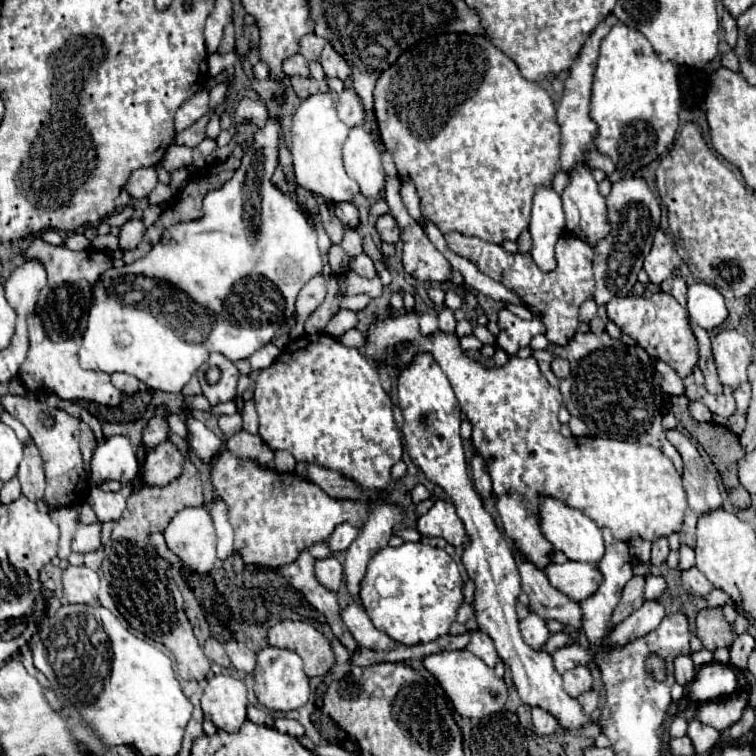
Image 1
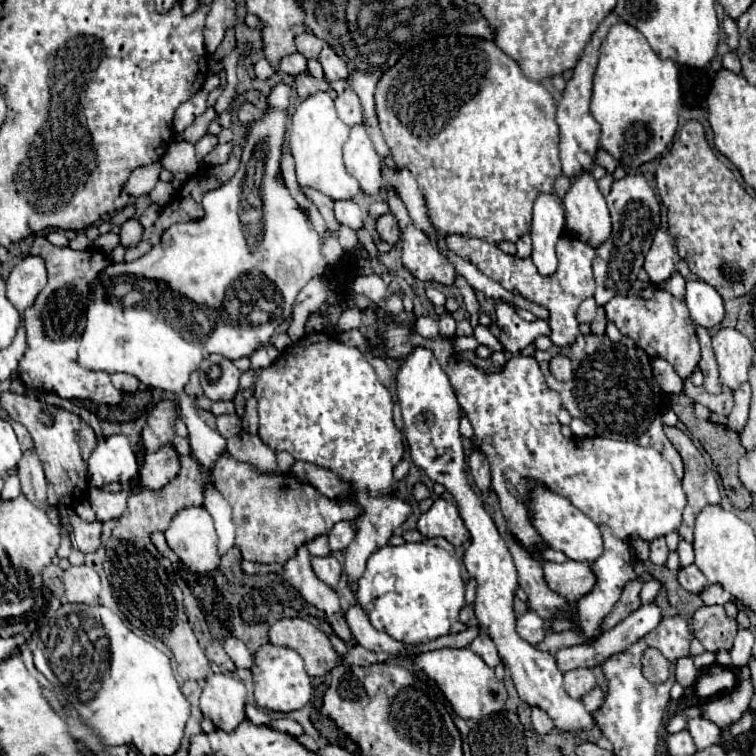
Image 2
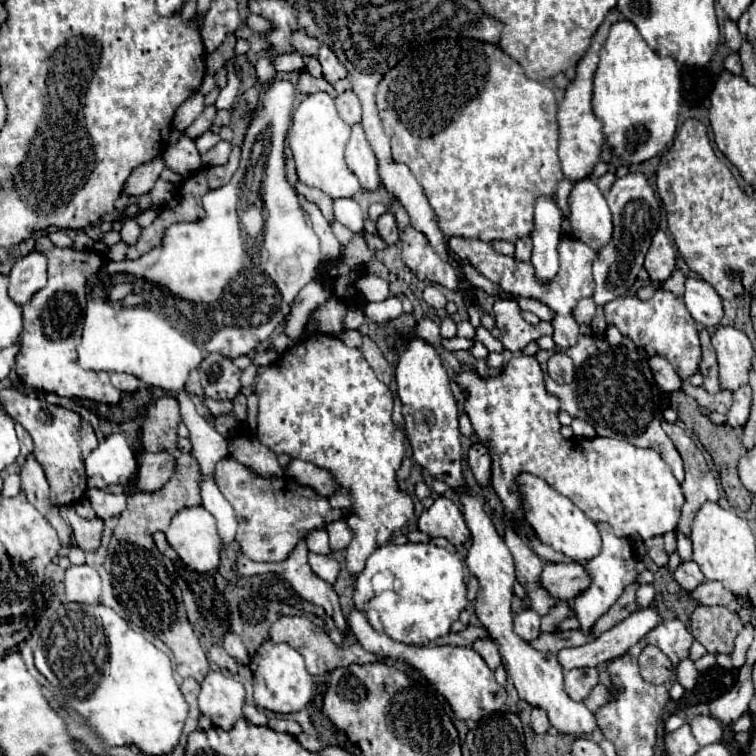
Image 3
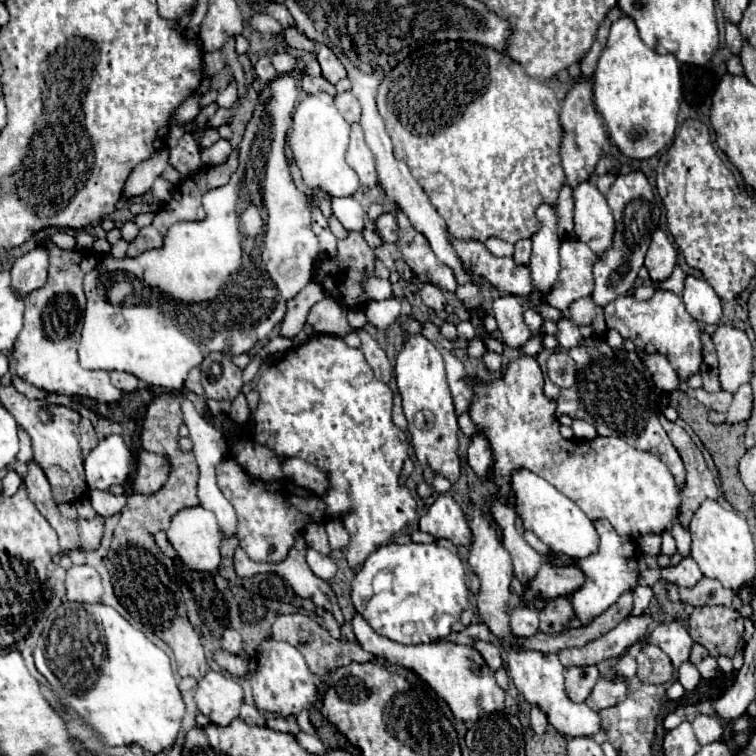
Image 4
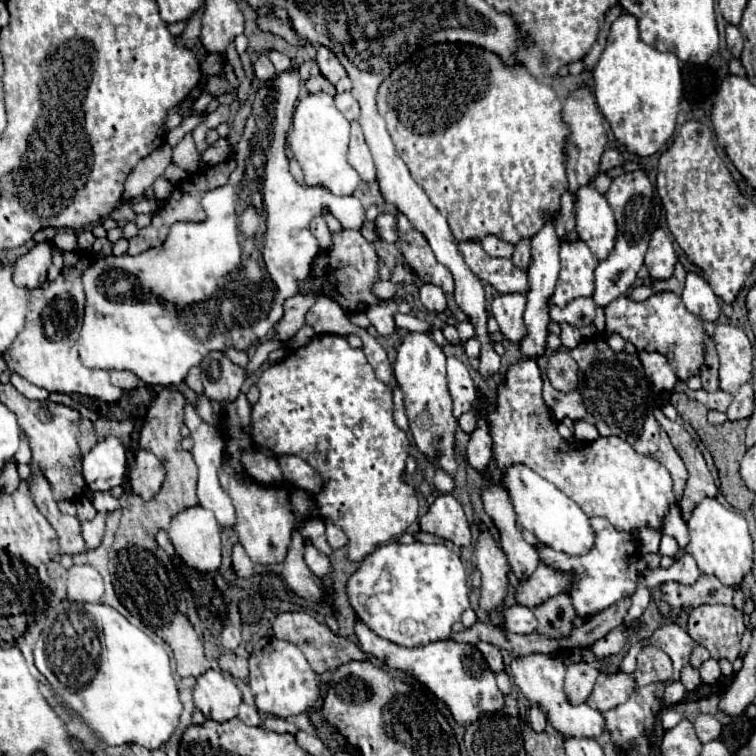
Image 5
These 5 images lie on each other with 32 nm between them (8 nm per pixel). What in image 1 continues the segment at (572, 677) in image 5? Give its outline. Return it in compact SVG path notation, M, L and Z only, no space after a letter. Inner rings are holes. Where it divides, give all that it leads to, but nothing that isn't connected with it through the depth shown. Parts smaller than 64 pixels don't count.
M576 666L562 674L564 680L564 692L576 698L582 692L588 692L592 688L592 674L586 666Z

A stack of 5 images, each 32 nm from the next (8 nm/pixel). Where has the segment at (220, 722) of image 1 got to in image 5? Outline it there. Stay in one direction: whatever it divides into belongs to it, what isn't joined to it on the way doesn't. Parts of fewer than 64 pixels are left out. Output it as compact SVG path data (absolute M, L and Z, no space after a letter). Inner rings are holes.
M204 672L194 686L194 704L208 718L216 722L228 722L238 716L242 702L240 688L222 672Z

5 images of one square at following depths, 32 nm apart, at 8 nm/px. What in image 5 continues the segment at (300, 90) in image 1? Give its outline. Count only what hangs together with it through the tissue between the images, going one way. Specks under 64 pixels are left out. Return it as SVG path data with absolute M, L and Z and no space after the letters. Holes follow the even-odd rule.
M312 76L304 82L304 86L306 86L308 92L328 92L332 96L336 94L336 88L324 76Z

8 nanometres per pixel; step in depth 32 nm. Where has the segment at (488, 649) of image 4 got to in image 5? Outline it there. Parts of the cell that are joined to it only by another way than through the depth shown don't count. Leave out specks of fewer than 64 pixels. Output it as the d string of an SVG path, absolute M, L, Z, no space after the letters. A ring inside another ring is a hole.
M480 642L476 644L476 648L480 648L480 652L484 654L488 666L492 668L492 672L500 672L504 668L504 662L502 662L502 654L500 650L494 646L494 644L488 644L488 642Z

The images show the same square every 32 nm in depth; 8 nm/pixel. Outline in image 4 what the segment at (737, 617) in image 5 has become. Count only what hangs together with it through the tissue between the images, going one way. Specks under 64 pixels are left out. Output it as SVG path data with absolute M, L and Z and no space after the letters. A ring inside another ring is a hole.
M698 606L690 614L690 636L702 644L710 656L732 658L744 630L742 616L728 606Z

